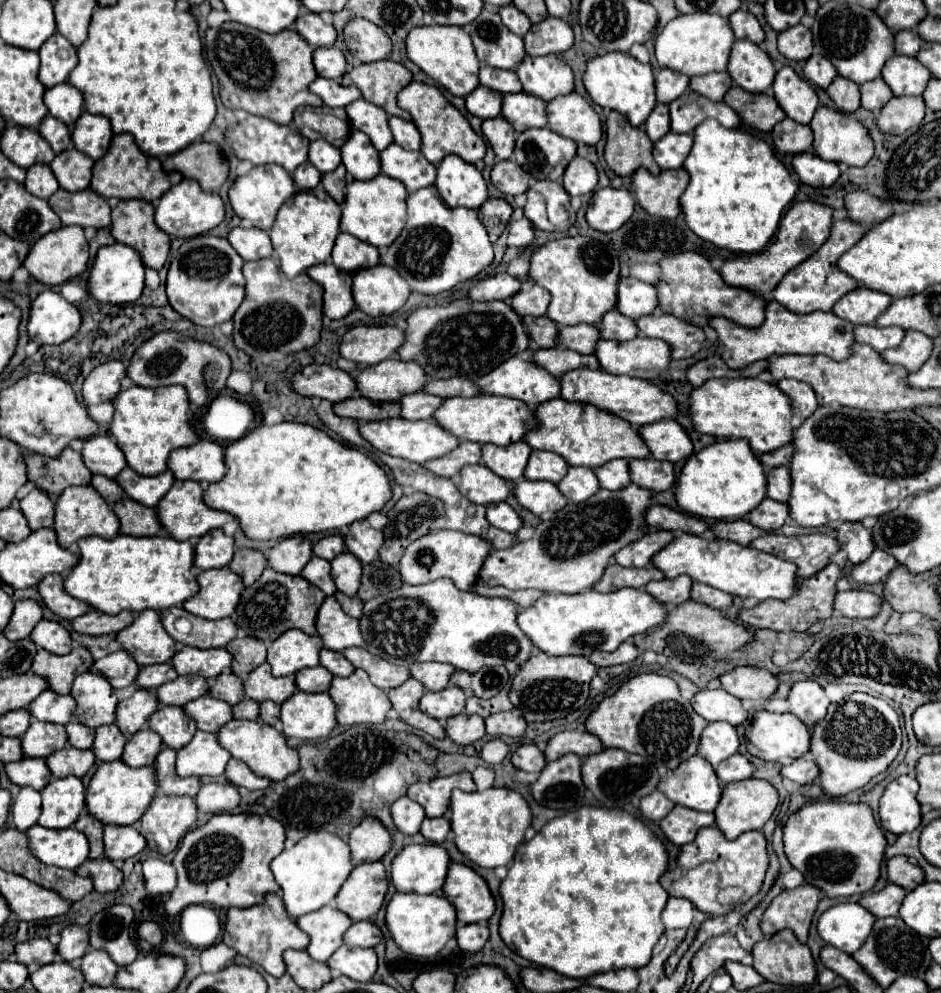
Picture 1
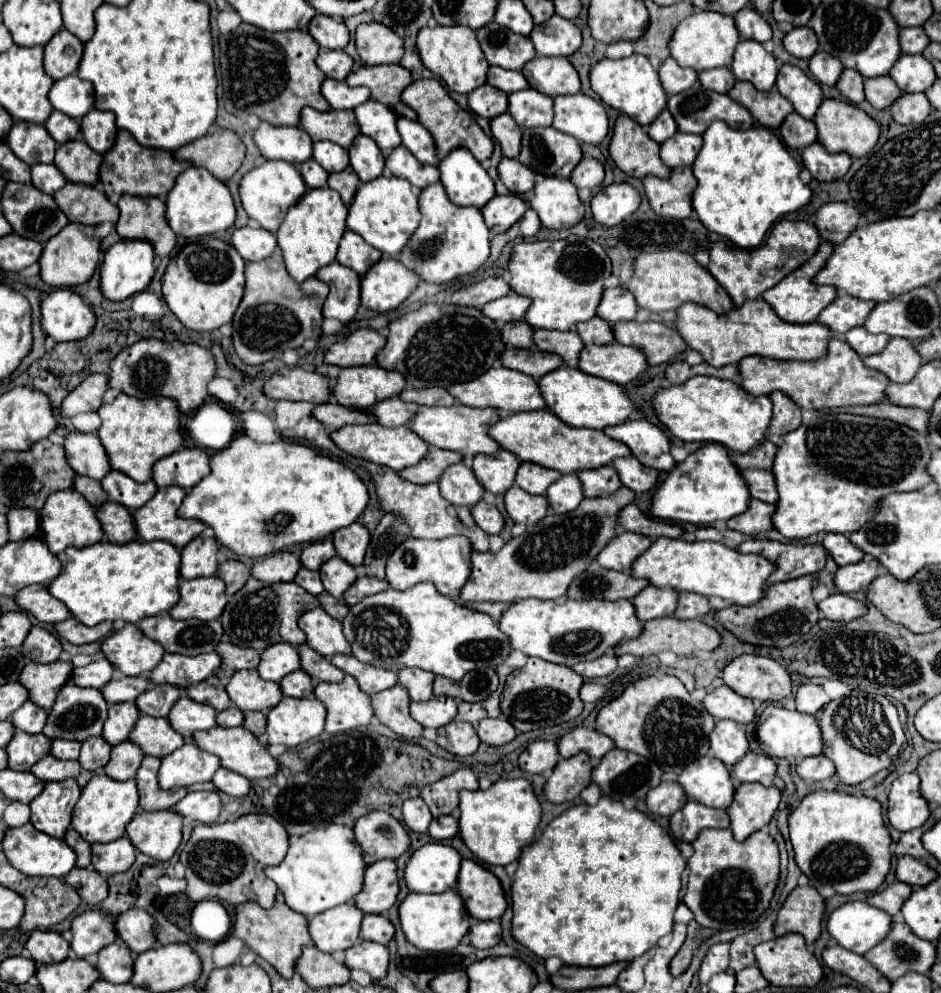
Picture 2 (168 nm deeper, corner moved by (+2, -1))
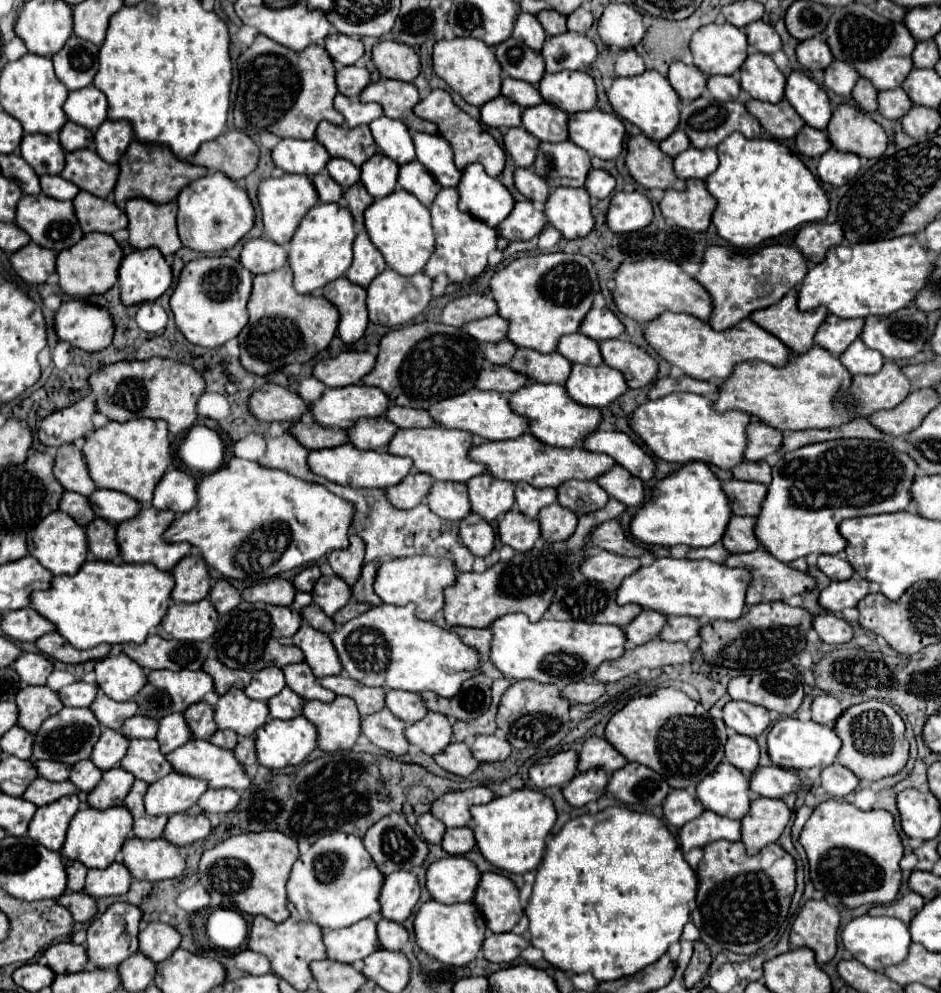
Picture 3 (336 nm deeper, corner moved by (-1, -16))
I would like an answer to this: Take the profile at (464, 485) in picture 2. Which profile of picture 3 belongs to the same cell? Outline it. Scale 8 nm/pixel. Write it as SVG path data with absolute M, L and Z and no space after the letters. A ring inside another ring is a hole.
M434 480L426 496L426 504L434 514L444 520L458 522L462 516L470 514L470 502L466 496L466 486L458 482Z

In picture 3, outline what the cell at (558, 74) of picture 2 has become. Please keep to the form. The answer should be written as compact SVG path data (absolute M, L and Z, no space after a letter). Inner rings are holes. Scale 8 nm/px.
M586 72L544 74L538 86L544 102L562 108L568 114L596 108L596 84Z

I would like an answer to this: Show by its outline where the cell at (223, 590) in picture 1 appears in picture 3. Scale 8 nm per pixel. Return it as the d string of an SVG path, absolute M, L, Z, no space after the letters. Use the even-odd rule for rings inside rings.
M208 598L194 604L172 604L156 626L156 634L166 640L202 642L214 634L218 612Z

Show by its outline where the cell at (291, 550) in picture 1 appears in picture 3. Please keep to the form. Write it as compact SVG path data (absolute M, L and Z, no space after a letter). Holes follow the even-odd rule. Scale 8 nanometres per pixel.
M274 578L270 582L246 588L242 592L242 598L246 602L264 602L264 604L272 604L272 606L290 606L294 602L294 586L288 580L280 580Z

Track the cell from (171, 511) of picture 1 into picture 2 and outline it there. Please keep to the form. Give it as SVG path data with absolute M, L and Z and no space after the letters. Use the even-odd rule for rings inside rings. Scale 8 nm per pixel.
M163 487L155 497L135 511L135 525L139 527L139 537L145 541L165 539L183 549L191 539L201 535L207 525L197 519L181 519L177 509L185 497L181 487Z

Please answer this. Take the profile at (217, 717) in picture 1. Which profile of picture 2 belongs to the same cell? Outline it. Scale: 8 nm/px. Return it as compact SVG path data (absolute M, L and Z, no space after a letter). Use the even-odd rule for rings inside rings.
M183 695L173 705L167 719L171 721L171 727L175 727L177 733L181 733L185 739L191 739L197 731L211 729L217 725L217 711L211 705L201 705Z

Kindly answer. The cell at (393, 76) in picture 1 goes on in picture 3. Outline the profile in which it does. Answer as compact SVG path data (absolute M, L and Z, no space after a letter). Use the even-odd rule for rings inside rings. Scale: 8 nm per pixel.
M400 80L372 82L368 88L362 90L360 100L362 102L378 102L384 108L384 114L388 118L402 120L404 124L412 126L412 130L416 130L416 132L426 132L426 134L438 132L436 124L414 116L412 108L420 102L420 96L418 96L416 86L410 82L400 82Z

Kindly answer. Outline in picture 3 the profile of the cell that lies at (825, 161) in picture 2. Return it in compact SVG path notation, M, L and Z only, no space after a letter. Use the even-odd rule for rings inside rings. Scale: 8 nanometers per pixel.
M830 148L826 154L822 154L818 162L818 176L822 182L828 182L832 186L842 186L856 176L858 168L860 168L858 154Z

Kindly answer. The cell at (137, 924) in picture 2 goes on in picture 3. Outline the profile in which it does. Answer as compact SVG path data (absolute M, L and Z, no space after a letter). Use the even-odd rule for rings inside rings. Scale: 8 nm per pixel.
M150 922L140 932L140 952L150 956L154 962L170 958L170 954L180 946L180 932L164 922Z

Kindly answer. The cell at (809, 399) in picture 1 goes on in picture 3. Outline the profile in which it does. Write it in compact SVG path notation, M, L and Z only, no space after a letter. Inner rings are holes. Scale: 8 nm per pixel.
M754 420L746 426L746 438L748 438L748 444L744 450L744 460L746 462L760 462L780 450L784 434L778 432L776 428L758 424L758 420Z

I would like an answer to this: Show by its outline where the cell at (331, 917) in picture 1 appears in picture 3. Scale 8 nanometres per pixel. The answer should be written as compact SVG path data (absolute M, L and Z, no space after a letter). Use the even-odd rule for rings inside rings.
M360 920L348 928L328 930L324 932L324 944L328 950L328 958L352 964L370 956L374 950L380 948L380 940L376 934L376 922Z

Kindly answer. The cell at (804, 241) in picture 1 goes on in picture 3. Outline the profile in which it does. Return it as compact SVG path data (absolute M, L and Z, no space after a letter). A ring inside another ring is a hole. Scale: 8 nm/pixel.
M710 246L704 252L700 272L694 276L712 298L708 324L714 330L726 330L748 318L754 310L780 302L786 292L798 286L808 272L808 260L794 246L766 246L754 252L742 252L728 246Z

